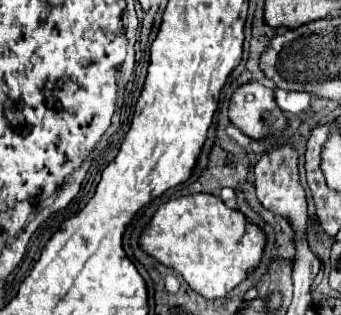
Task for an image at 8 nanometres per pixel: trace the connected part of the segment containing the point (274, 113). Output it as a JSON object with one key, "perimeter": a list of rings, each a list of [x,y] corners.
{"perimeter":[[[257,81],[237,87],[229,101],[229,119],[251,139],[265,139],[287,125],[287,117],[277,107],[273,89]]]}

